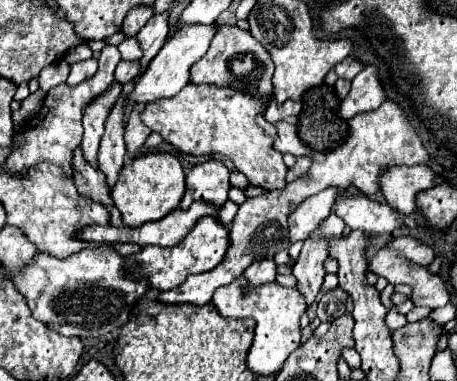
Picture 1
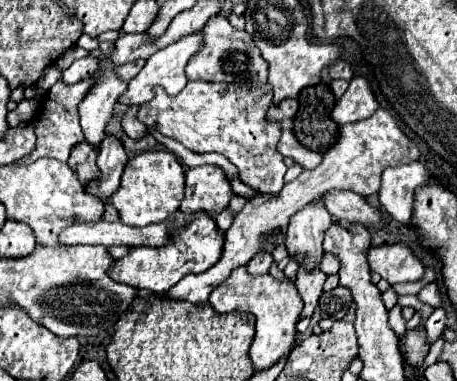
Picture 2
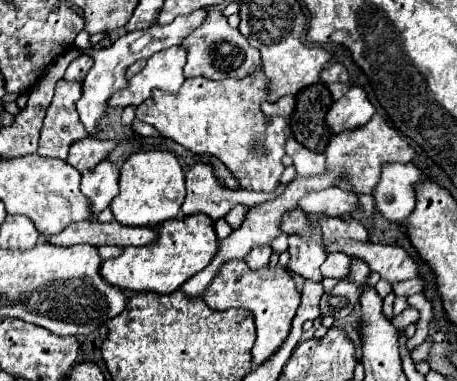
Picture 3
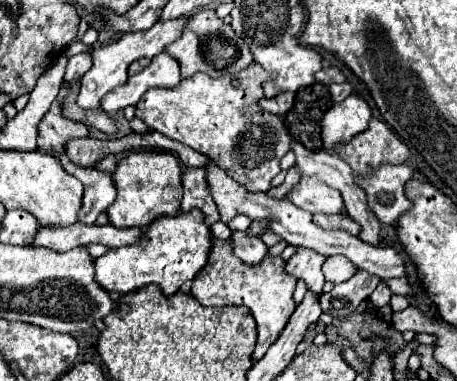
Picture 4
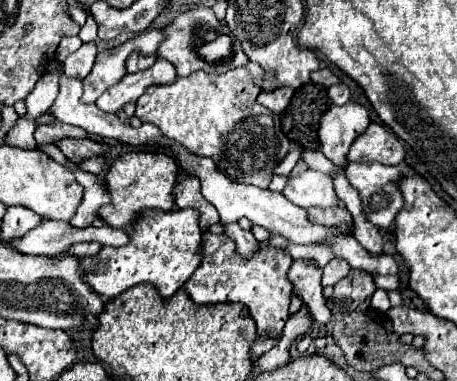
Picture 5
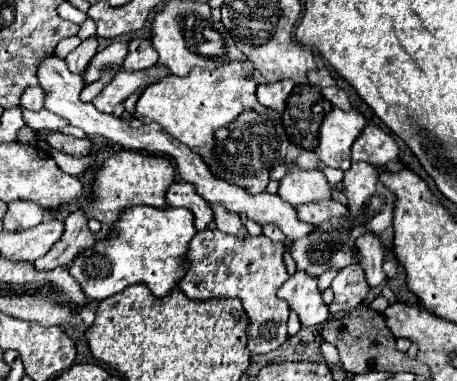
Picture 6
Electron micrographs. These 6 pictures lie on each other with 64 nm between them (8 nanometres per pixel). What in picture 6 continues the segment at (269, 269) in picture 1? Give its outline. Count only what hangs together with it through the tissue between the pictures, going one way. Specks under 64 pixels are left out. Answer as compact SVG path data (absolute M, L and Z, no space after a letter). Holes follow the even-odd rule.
M212 206L212 210L214 210L218 230L222 230L226 234L232 234L240 240L244 240L248 236L248 230L242 226L240 216L228 216L228 212L224 212L224 208L216 208L216 206Z

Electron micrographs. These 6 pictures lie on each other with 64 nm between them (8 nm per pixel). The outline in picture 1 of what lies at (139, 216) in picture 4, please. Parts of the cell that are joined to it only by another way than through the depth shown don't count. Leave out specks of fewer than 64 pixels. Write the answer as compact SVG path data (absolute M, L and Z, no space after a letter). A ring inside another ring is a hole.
M148 152L124 164L124 168L120 170L118 182L110 194L112 194L114 206L122 214L124 224L136 228L140 224L160 220L168 212L172 212L180 204L184 190L186 190L184 170L182 170L178 156L168 154L168 152Z

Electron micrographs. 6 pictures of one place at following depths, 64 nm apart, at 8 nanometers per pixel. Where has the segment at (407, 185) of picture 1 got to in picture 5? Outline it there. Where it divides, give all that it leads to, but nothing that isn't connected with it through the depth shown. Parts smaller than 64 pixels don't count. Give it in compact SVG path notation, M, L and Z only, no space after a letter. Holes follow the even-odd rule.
M348 164L348 180L364 200L364 212L378 228L390 228L396 212L404 208L398 180L404 176L400 166Z

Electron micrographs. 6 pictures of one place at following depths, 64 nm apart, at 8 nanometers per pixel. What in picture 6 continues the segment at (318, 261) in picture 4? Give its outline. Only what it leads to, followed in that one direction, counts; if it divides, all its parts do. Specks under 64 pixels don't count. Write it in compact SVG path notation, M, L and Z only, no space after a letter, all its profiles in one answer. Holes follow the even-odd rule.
M296 270L284 288L280 288L280 296L288 300L290 308L300 316L302 326L318 326L324 324L330 316L328 306L322 300L322 292L318 288L318 278L310 276L304 270Z

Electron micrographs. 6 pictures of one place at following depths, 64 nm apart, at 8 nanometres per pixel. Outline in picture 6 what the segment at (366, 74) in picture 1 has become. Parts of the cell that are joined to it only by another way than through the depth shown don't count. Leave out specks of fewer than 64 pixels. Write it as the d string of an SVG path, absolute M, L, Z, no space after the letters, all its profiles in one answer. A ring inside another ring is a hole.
M332 108L319 129L319 145L316 153L326 166L348 170L350 168L350 146L366 126L366 118L358 110Z

